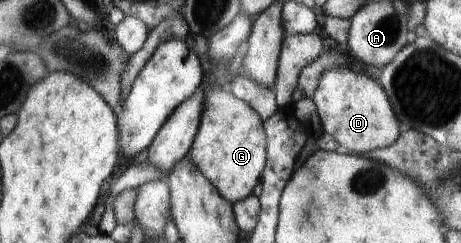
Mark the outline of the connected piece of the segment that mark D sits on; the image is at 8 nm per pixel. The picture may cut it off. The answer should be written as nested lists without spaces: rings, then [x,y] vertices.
[[[327,67],[312,98],[324,132],[331,134],[339,149],[352,155],[390,147],[399,139],[398,117],[380,82],[359,74],[351,67]]]

